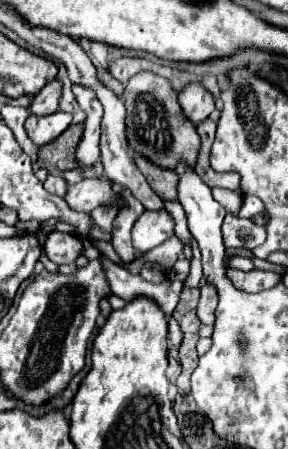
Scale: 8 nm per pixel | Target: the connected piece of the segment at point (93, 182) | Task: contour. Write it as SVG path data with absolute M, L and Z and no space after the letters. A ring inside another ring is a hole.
M84 178L68 188L64 200L76 212L92 212L98 206L122 206L122 202L118 202L118 192L108 178Z

